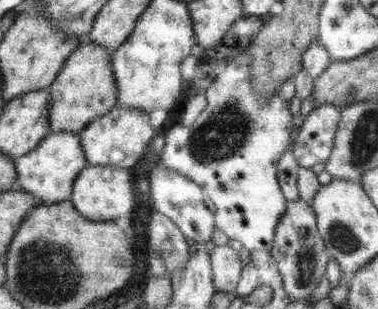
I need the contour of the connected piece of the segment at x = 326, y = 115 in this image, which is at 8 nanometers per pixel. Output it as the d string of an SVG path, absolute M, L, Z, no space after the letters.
M329 103L315 105L309 112L291 146L299 166L311 168L330 157L340 114L340 108Z

